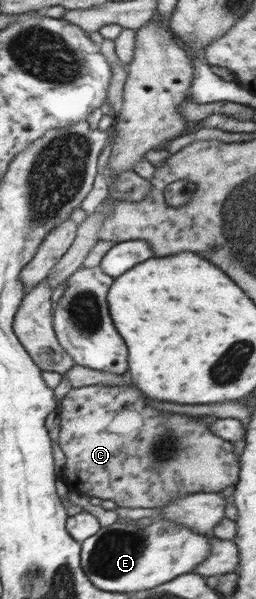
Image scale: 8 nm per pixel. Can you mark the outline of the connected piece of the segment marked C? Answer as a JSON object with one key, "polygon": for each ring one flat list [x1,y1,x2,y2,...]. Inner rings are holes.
{"polygon":[[127,382,126,386,103,386,103,384,91,385,88,387,71,387,59,402,59,437,58,446,61,448,65,463,62,469,63,478,65,478,66,486,70,491,98,497,102,500,111,500,116,506,121,508,159,508,167,505,169,501,177,499,185,494,203,492,217,493,220,490,231,488,238,482,238,455,234,450,234,446,227,439,214,435,209,430,209,424,201,424,197,416,189,418,183,414,175,414,175,416,161,416,159,410,139,410,139,392,131,382]]}

